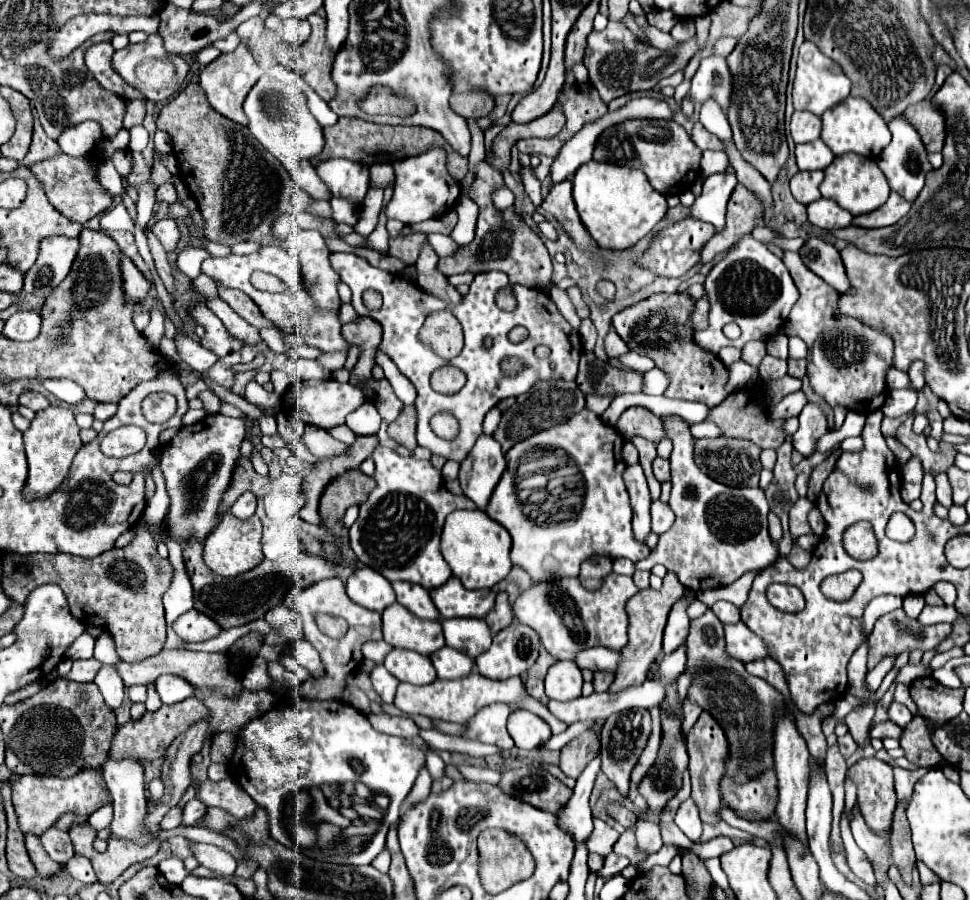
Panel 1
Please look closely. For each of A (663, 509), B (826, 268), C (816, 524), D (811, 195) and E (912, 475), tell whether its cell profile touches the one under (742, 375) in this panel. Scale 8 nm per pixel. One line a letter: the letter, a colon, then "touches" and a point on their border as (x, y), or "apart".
A: apart
B: apart
C: apart
D: apart
E: apart

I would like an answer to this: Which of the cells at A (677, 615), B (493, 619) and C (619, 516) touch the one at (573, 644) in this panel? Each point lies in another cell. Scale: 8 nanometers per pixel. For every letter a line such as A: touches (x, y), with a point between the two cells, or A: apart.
A: apart
B: touches (513, 612)
C: touches (556, 577)

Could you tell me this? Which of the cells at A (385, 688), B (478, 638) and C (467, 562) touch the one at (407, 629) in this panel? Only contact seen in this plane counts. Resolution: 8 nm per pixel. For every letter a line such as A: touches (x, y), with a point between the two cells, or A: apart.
A: apart
B: touches (442, 632)
C: apart

